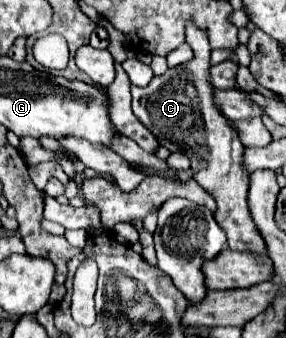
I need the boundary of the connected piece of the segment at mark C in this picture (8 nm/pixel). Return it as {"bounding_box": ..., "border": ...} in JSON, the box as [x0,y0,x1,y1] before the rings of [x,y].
{"bounding_box":[132,21,268,257],"border":[[[186,21],[186,43],[192,47],[194,57],[178,67],[166,69],[164,75],[154,77],[152,83],[146,89],[132,87],[132,111],[140,119],[144,127],[148,127],[152,133],[156,133],[158,143],[170,149],[180,149],[190,157],[190,171],[192,179],[202,185],[218,203],[218,209],[214,213],[218,225],[228,235],[228,247],[232,251],[246,251],[260,257],[268,257],[268,249],[264,245],[262,235],[258,233],[258,227],[254,225],[254,219],[250,217],[250,207],[246,201],[248,183],[250,183],[250,171],[244,167],[244,145],[238,137],[238,131],[230,125],[226,117],[222,117],[222,111],[218,105],[214,105],[214,85],[210,85],[210,41],[206,39],[206,31],[198,29],[192,21]]]}

